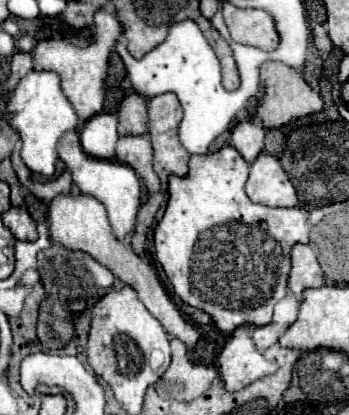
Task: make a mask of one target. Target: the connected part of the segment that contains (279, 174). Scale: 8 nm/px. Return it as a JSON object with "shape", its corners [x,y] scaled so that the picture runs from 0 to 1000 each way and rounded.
{"shape":[[[748,369],[719,393],[702,455],[713,480],[742,494],[765,494],[765,499],[845,499],[851,494],[851,465],[822,417],[799,398],[799,388],[765,369]]]}

